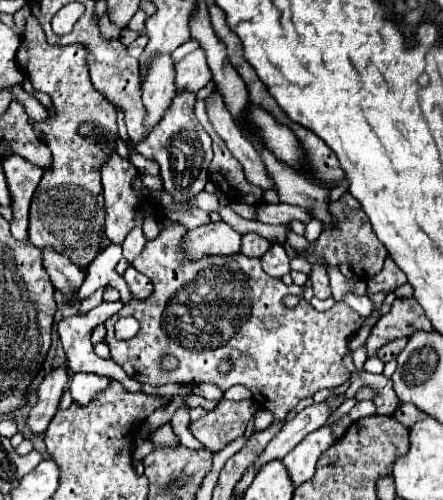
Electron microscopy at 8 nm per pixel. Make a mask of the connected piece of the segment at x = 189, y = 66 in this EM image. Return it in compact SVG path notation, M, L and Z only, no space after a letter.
M197 49L197 51L189 53L187 57L183 57L175 65L177 93L183 93L183 91L197 93L209 81L211 81L211 71L207 69L207 59L205 59L203 49Z

